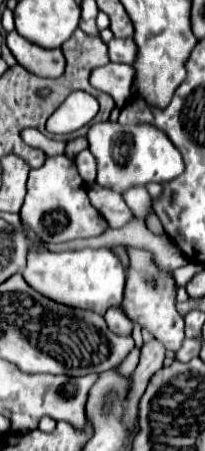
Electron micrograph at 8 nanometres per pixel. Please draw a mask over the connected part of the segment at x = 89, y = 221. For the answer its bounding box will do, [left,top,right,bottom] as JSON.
[20,155,108,243]

